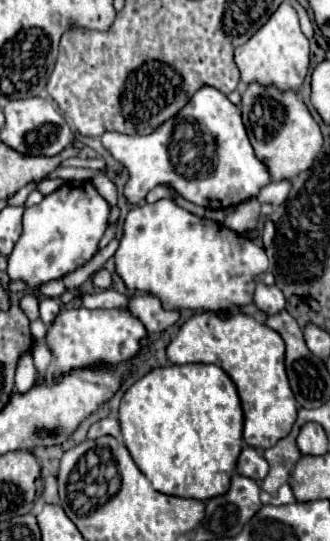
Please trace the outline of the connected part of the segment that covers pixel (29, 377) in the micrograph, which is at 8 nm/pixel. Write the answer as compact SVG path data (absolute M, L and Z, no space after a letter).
M24 354L20 358L18 370L16 370L16 390L28 392L28 388L32 388L32 384L36 384L36 368L32 364L32 356Z

